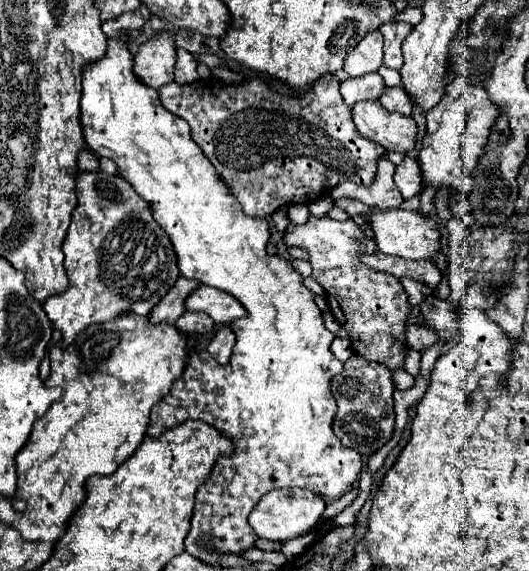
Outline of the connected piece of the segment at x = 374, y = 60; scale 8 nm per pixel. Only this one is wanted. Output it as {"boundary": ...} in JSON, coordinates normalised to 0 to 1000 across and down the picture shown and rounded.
{"boundary":[[[705,54],[667,86],[667,93],[660,93],[648,124],[660,135],[686,135],[694,128],[713,124],[720,114],[724,114],[724,65],[716,54]]]}

